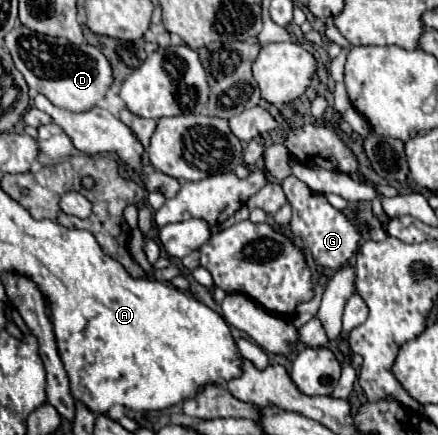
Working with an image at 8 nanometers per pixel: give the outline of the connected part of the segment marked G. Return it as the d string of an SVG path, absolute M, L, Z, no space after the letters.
M287 176L281 182L287 200L293 206L293 218L291 218L291 230L295 236L305 240L307 250L313 254L315 262L329 270L339 270L341 266L349 264L349 258L357 252L359 246L359 226L351 218L343 216L339 210L335 210L321 194L313 194L307 184L303 184L295 176Z

